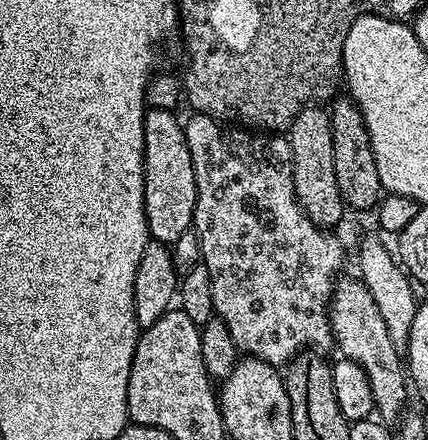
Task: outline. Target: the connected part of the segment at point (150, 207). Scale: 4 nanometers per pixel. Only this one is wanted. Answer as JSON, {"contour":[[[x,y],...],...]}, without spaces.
{"contour":[[[149,109],[144,115],[144,211],[146,224],[153,242],[170,244],[182,236],[182,232],[192,229],[192,217],[196,207],[196,181],[194,164],[190,160],[190,148],[186,144],[184,122],[176,119],[170,110]]]}

